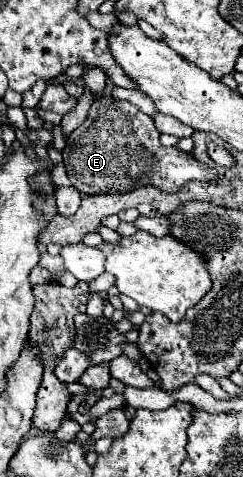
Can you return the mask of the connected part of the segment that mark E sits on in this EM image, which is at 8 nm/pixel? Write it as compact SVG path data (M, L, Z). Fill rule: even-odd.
M101 93L93 97L93 105L85 117L85 121L65 139L63 147L63 161L73 187L77 187L85 195L101 195L101 193L125 193L135 189L137 185L155 185L167 193L177 193L183 183L197 179L197 181L215 181L217 171L199 163L193 155L179 151L177 147L163 147L159 141L159 131L149 115L145 115L139 107L131 105L129 101L119 101L111 93Z

